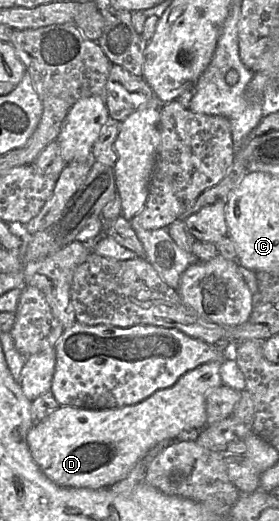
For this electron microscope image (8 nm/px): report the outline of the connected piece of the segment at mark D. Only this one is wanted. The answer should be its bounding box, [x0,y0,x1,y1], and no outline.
[27,360,223,489]

